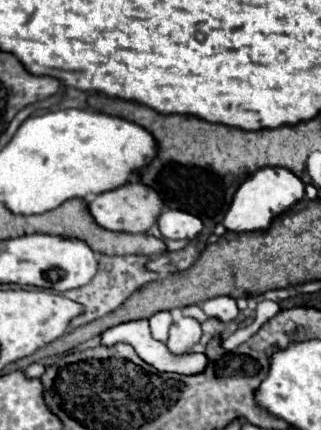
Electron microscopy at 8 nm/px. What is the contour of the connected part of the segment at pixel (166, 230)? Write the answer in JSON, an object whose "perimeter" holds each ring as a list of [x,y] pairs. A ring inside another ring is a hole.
{"perimeter":[[[164,210],[158,218],[160,234],[168,240],[192,240],[200,234],[200,218],[182,210]]]}

